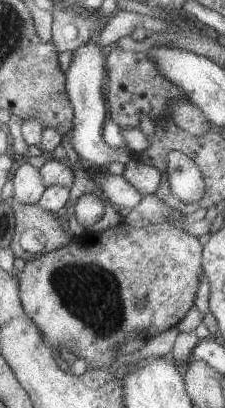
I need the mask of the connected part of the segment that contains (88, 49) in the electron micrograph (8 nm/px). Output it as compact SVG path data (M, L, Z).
M97 30L87 40L85 45L78 47L72 55L71 65L66 70L66 90L70 97L71 105L74 107L75 136L73 145L75 151L81 157L81 161L89 167L106 167L111 161L119 161L126 164L133 159L127 148L116 150L105 143L102 136L102 129L105 120L108 118L106 99L103 95L106 79L106 55L103 46L98 44L101 30Z

